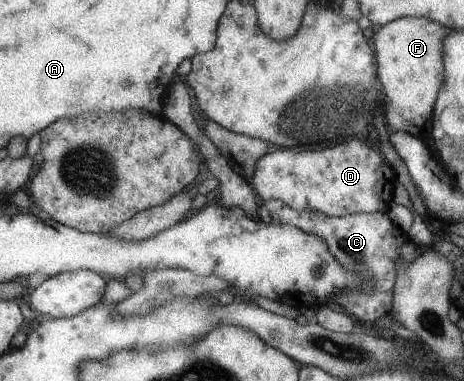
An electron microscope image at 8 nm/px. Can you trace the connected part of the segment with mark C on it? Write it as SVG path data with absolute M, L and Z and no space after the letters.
M274 199L272 201L258 201L258 209L260 213L257 213L256 217L259 220L270 219L272 225L276 223L282 223L282 225L294 225L296 229L303 231L304 233L310 233L316 235L318 239L326 241L326 245L333 257L337 259L341 265L346 267L350 273L361 274L362 277L366 277L368 283L372 283L370 291L350 291L350 293L338 293L336 297L331 301L331 305L336 308L342 309L349 315L354 315L359 320L376 320L385 314L390 313L392 308L392 287L396 283L397 279L397 258L400 253L400 247L402 243L410 241L407 234L404 233L397 225L390 221L388 213L376 212L376 213L354 213L343 216L328 216L318 211L298 211L296 209L290 209L290 206L286 205L285 202Z

